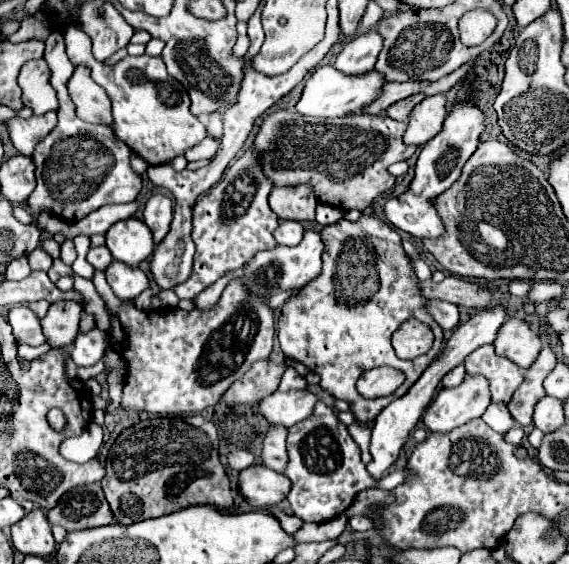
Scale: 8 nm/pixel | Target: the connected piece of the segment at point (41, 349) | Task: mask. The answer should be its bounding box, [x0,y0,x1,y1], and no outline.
[18,342,52,360]

